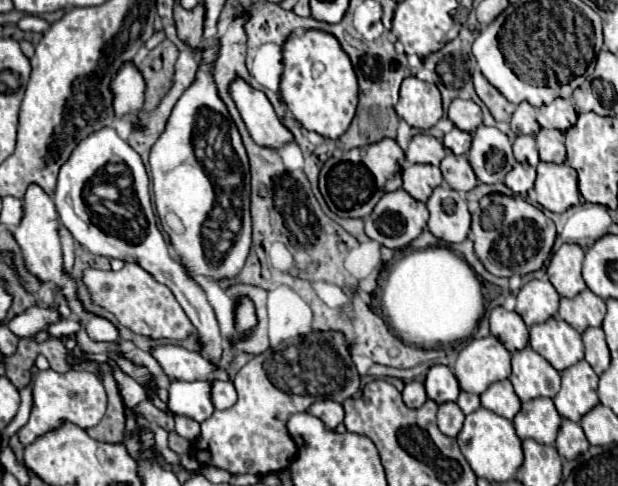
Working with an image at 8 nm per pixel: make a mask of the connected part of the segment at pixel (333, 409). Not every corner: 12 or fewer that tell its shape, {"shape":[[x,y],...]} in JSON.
{"shape":[[335,401],[313,403],[307,413],[327,429],[343,423],[343,407]]}

